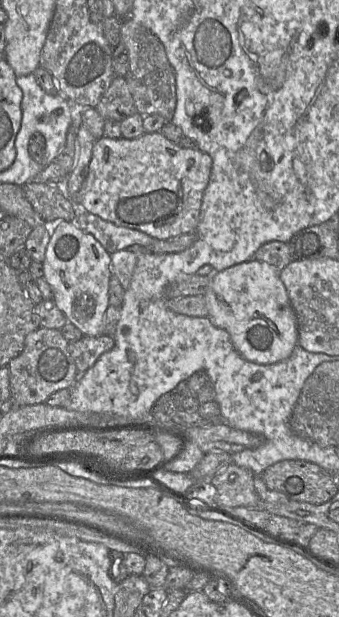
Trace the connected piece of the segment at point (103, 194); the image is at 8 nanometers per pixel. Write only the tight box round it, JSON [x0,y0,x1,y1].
[75,132,212,240]

